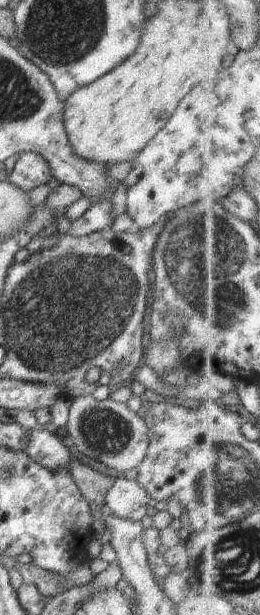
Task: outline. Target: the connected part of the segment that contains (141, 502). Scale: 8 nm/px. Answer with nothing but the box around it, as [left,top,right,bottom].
[104,477,150,522]

